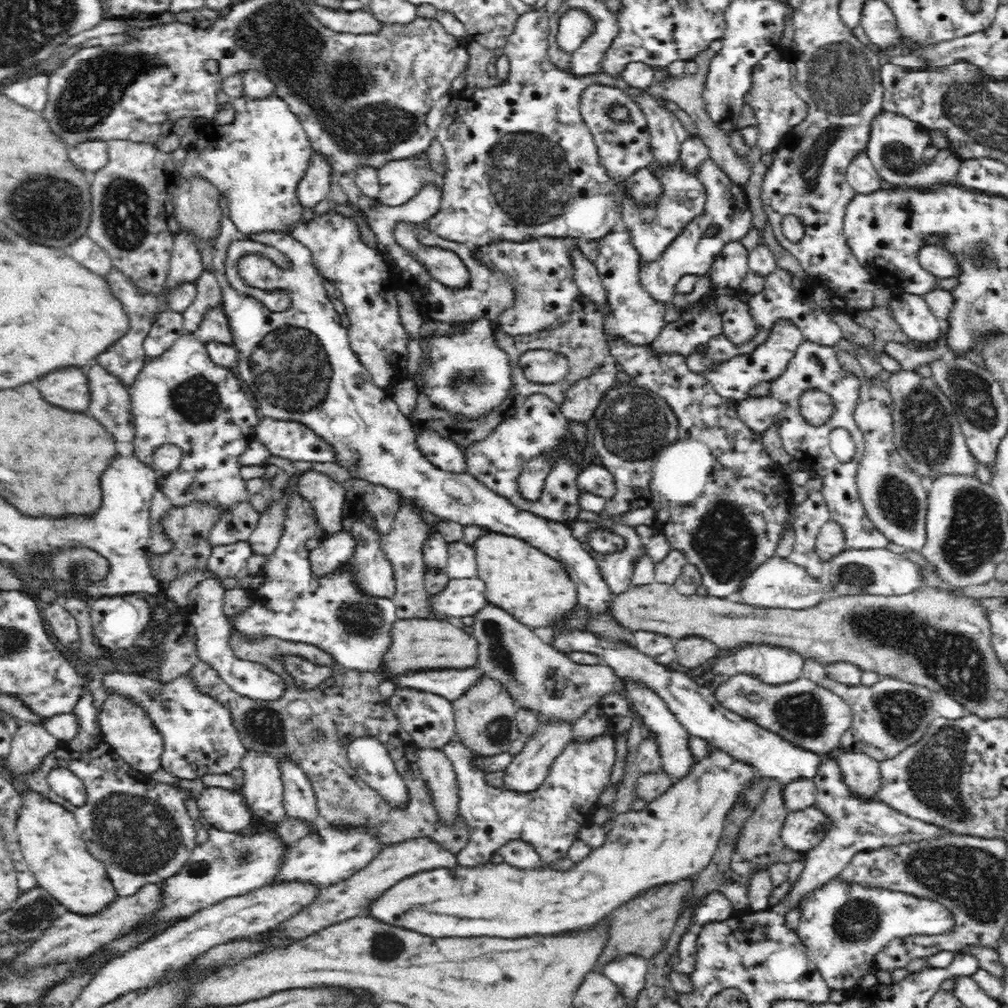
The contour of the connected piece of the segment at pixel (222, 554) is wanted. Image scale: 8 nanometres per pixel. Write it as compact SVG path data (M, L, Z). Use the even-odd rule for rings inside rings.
M247 541L226 546L211 546L207 568L218 573L220 580L228 580L245 573L247 560L252 554Z

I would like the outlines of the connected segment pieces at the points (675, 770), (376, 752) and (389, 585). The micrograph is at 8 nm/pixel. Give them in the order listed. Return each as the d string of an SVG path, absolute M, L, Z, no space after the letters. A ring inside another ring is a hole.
M624 680L624 687L626 687L626 698L631 704L637 714L644 720L644 723L649 727L652 737L659 741L661 747L661 754L663 757L663 766L671 776L677 778L684 778L688 774L687 770L695 763L692 753L688 751L688 733L676 721L676 717L668 711L667 704L654 691L648 691L643 686L638 686L629 680Z
M356 738L349 745L347 758L357 776L380 792L390 806L406 806L408 788L395 769L388 750L376 738Z
M358 544L354 556L346 563L352 565L356 581L366 593L392 598L396 579L392 561L386 557L386 551L380 548L380 544Z

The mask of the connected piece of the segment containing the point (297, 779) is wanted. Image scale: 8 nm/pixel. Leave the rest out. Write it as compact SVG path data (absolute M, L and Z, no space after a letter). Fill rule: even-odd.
M281 758L278 762L283 783L283 805L286 814L306 819L312 823L312 833L316 830L318 818L315 791L306 772L293 758Z

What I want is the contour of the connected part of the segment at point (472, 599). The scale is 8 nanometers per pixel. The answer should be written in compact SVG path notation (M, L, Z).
M474 578L449 579L447 585L437 593L429 594L429 616L432 619L473 616L487 602L485 585Z

